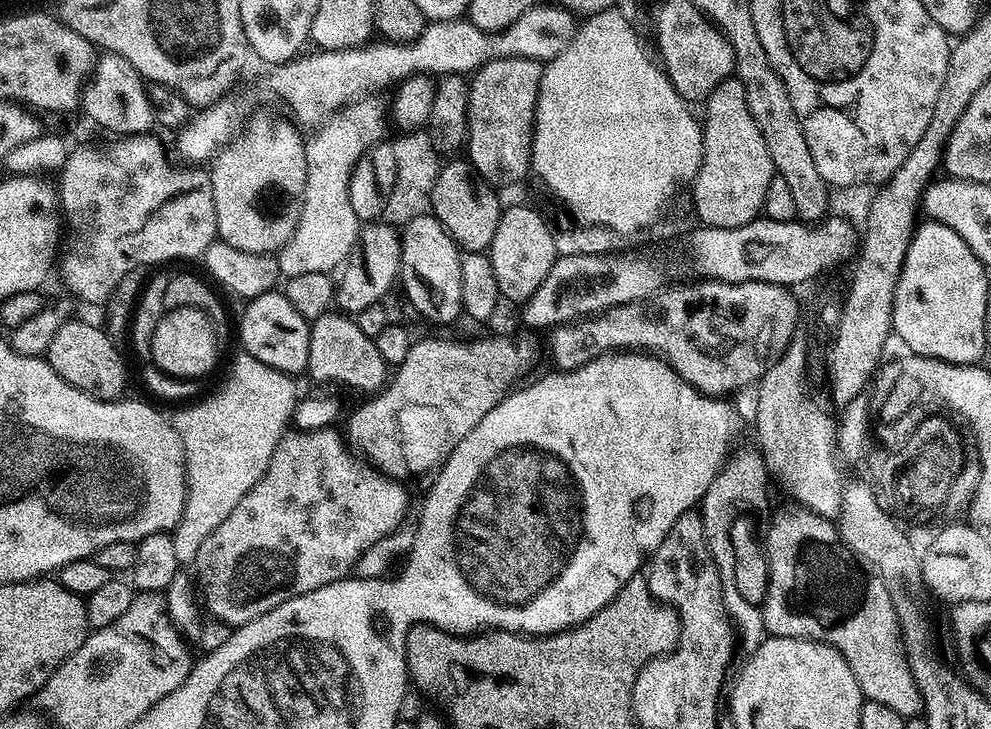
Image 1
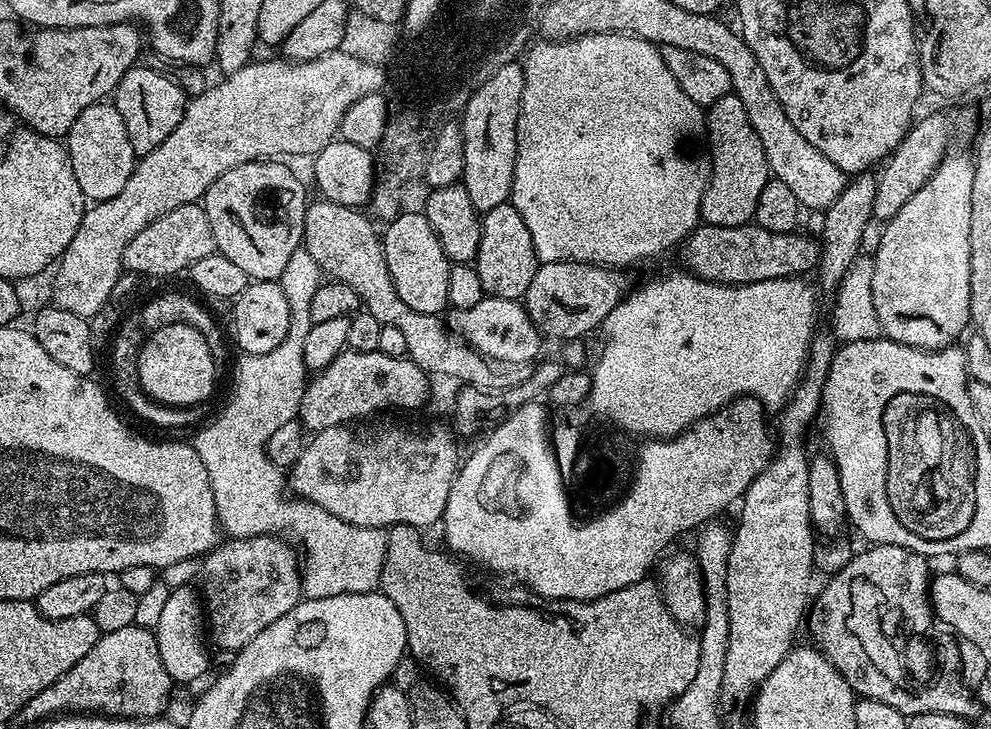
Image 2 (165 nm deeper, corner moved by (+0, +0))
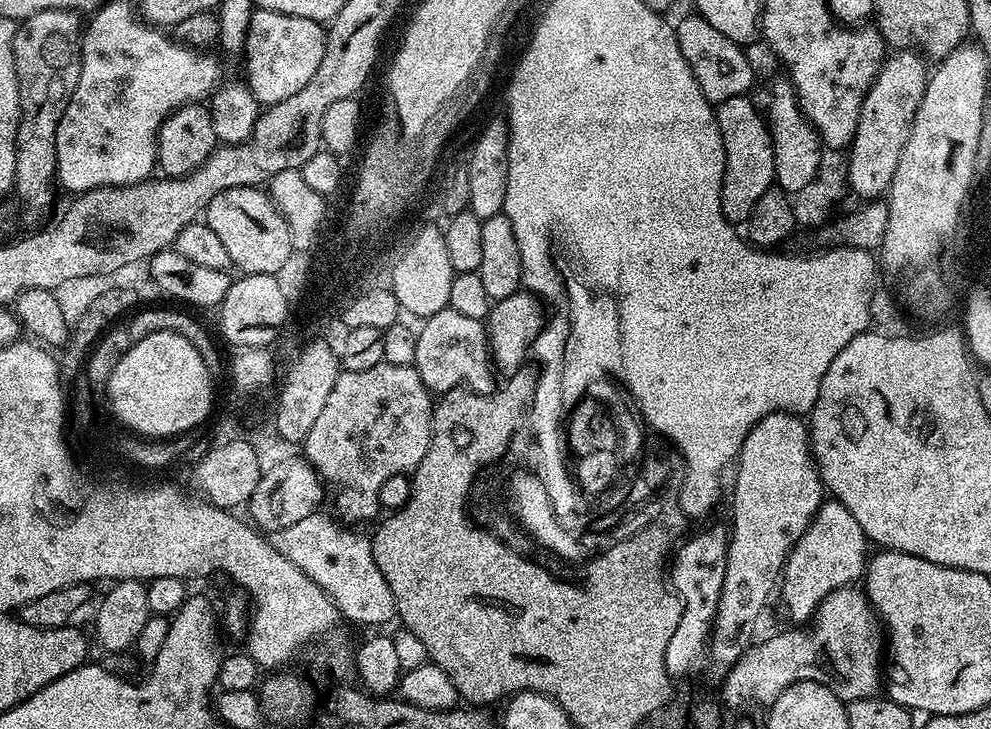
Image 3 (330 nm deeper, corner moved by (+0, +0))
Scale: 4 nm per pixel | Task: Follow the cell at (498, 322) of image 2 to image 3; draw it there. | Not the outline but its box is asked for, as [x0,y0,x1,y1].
[415,308,498,394]

